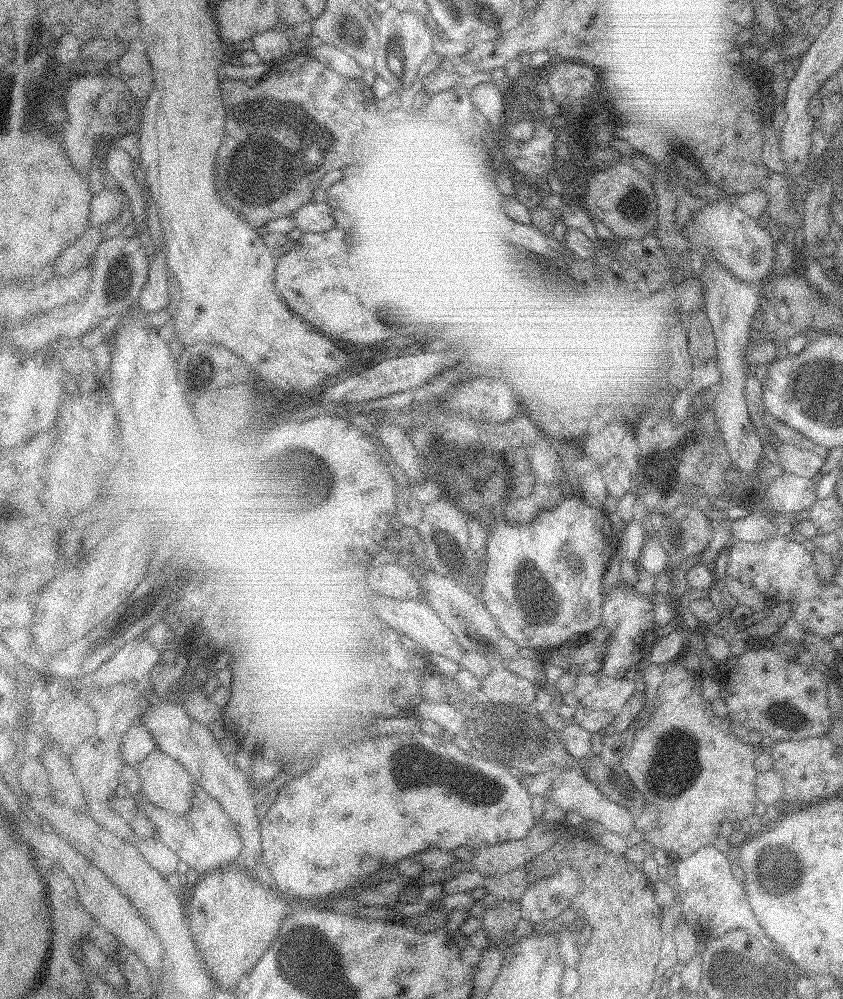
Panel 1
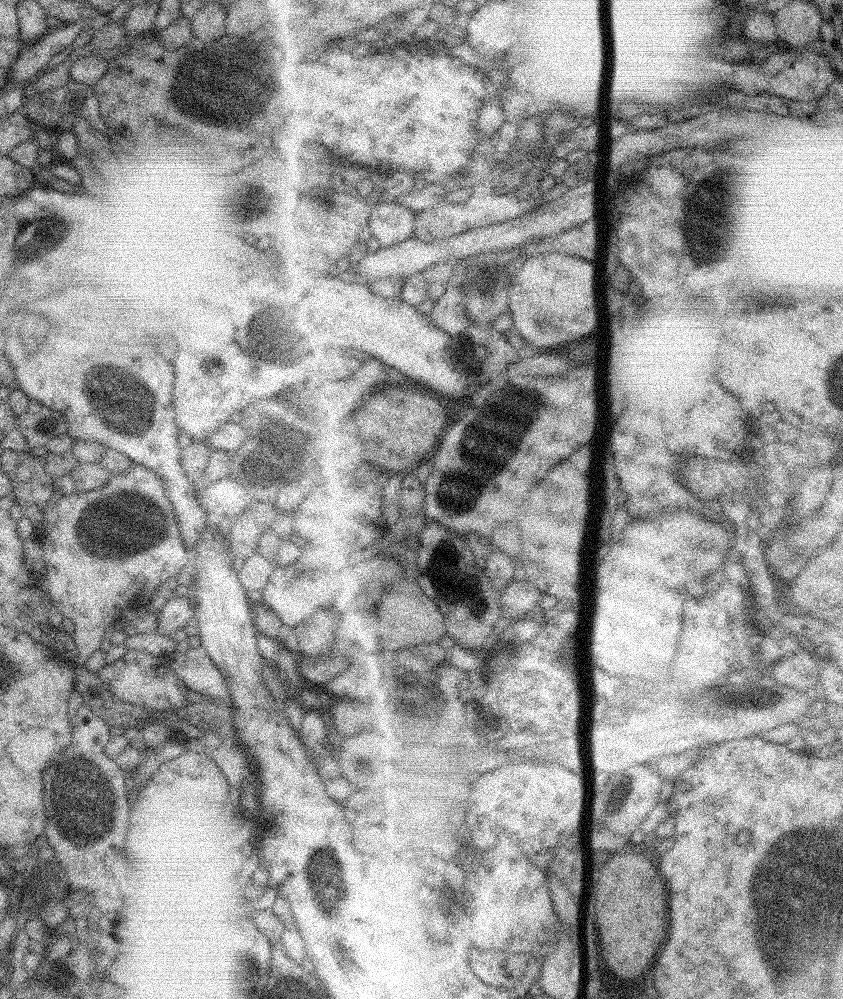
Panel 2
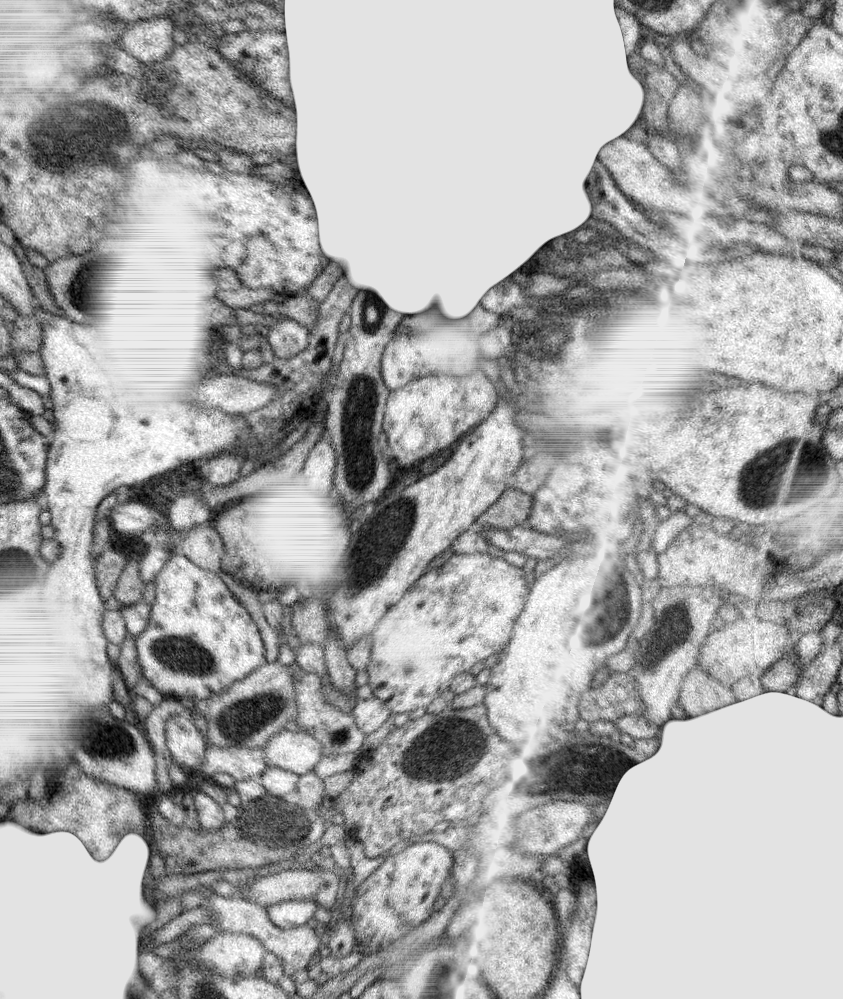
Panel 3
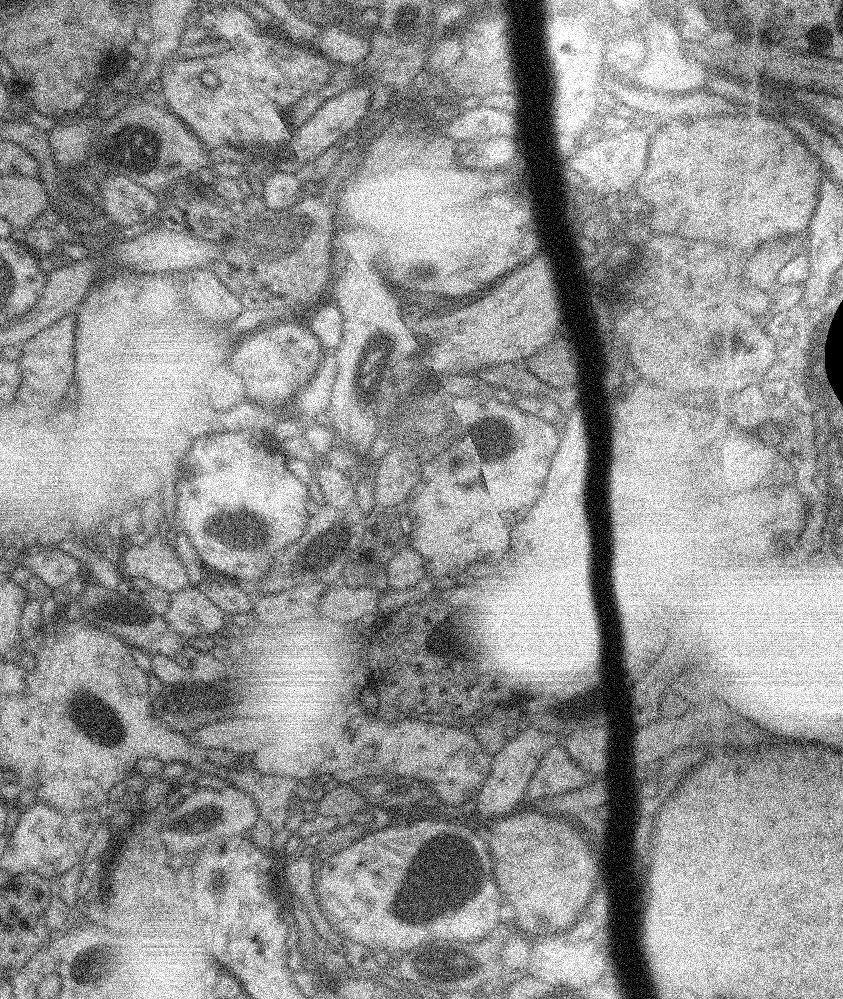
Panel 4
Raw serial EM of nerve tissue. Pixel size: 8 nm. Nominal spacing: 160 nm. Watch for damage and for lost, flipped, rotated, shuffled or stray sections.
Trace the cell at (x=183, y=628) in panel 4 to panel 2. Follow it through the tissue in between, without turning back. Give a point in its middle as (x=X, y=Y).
(x=314, y=634)

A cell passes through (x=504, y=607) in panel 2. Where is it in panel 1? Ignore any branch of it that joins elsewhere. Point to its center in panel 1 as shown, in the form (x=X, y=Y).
(x=392, y=581)

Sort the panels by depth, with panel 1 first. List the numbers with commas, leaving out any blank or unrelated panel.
1, 4, 3, 2

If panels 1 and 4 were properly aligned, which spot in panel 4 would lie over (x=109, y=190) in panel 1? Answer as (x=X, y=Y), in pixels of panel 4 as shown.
(x=634, y=159)

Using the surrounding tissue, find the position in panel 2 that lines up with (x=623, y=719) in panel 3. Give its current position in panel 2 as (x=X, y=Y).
(x=730, y=653)

